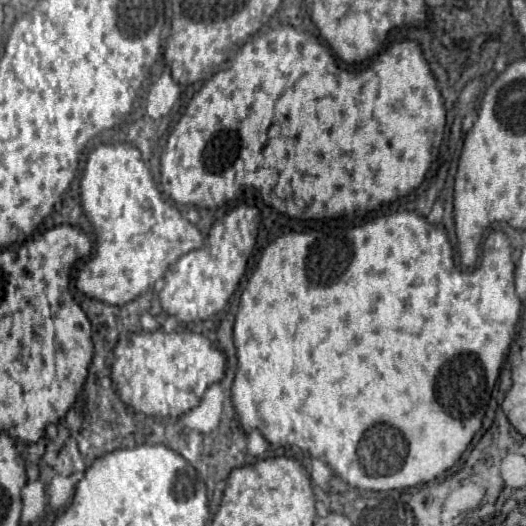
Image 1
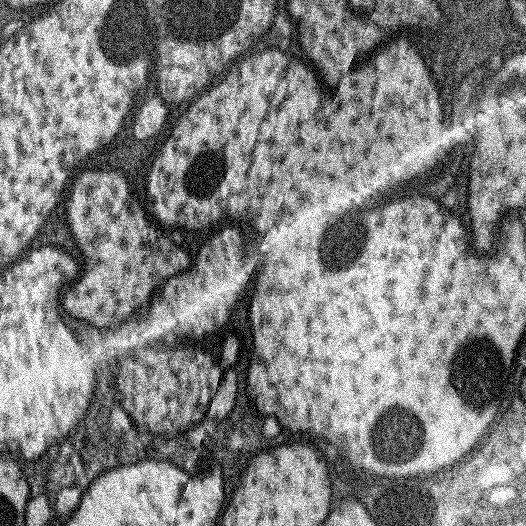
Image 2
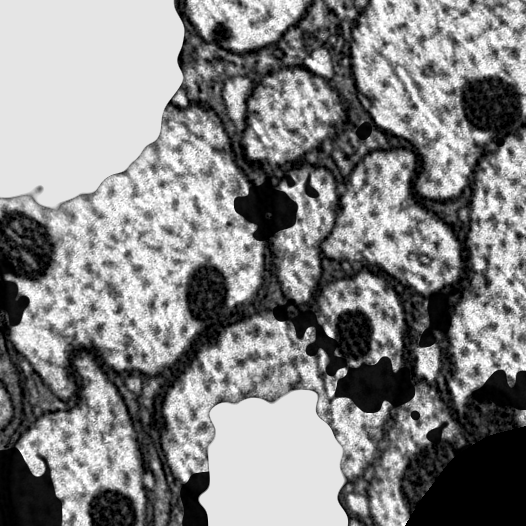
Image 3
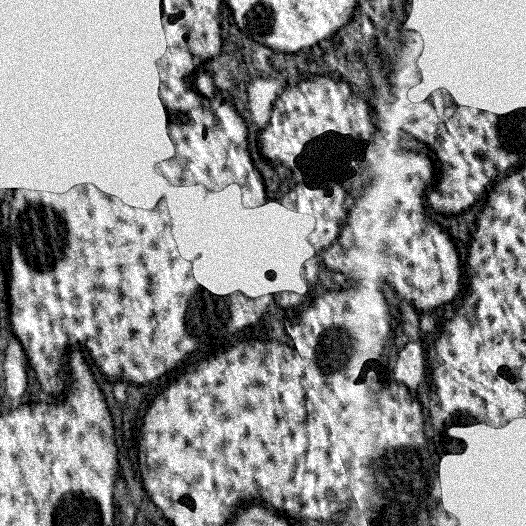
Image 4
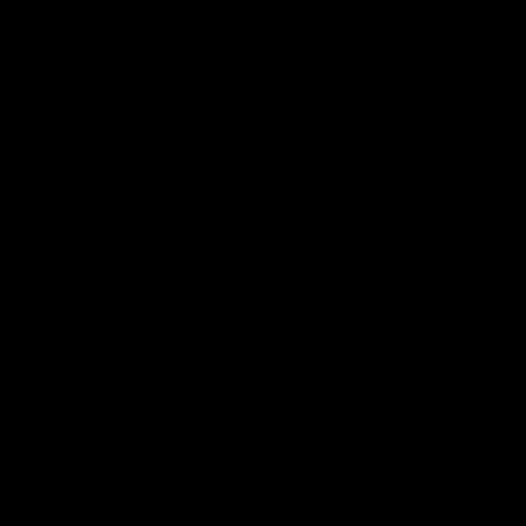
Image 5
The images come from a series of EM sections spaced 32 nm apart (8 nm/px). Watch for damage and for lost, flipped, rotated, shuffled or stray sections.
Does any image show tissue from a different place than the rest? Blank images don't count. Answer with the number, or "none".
none

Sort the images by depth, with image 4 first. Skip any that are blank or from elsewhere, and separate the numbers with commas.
4, 1, 2, 3

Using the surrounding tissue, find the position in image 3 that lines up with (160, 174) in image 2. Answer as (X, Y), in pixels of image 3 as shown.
(393, 314)

